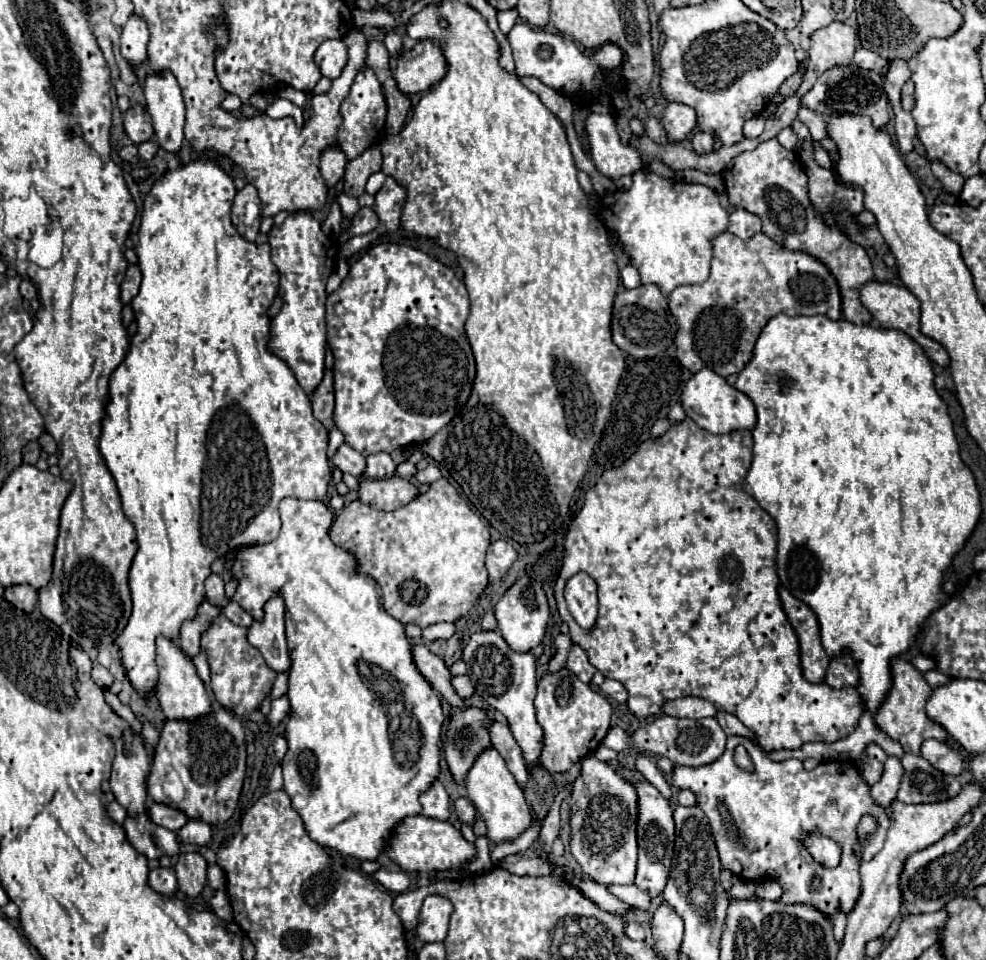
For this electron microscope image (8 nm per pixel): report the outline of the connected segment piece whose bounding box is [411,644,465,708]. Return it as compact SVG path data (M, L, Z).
M413 644L411 648L413 652L413 664L417 666L419 674L437 690L441 692L441 696L455 708L461 708L465 706L465 702L457 696L457 692L453 692L453 686L451 686L451 672L449 668L445 666L445 662L433 654L431 650L427 650L423 644Z

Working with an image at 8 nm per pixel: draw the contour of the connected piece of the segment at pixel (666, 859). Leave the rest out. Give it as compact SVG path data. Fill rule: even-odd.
M647 780L633 782L637 792L637 842L639 842L639 864L637 864L637 878L635 884L647 890L653 898L657 898L667 882L671 860L673 860L673 842L675 842L675 822L673 822L673 808L661 796L661 792Z

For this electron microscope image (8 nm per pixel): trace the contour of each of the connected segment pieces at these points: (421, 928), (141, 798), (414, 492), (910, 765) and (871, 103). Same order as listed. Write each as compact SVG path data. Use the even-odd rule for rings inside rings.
M431 894L423 900L423 908L419 914L417 936L423 942L443 942L449 928L449 916L453 912L453 904L449 898L441 894Z
M129 730L123 734L119 752L113 760L111 780L115 800L127 810L127 816L137 816L147 810L147 790L145 776L149 772L151 760L145 752L141 738Z
M401 476L369 480L361 478L359 482L359 500L377 510L397 510L419 496L417 484Z
M905 754L901 762L905 776L899 788L899 802L933 804L951 800L961 792L961 782L955 776L935 770L923 756Z
M855 64L849 66L835 66L823 72L813 88L805 94L801 100L801 106L807 106L815 110L821 116L829 114L857 114L857 116L869 116L875 128L885 128L889 122L889 102L883 90L883 78L877 72L863 70Z

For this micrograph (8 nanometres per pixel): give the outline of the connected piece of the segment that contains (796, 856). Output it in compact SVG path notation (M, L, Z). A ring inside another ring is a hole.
M731 736L727 738L727 748L719 760L713 764L701 766L701 768L681 768L675 766L673 770L673 786L677 788L689 788L697 796L697 806L707 814L709 826L721 856L723 868L731 870L735 876L745 880L761 880L771 878L781 888L783 894L777 900L779 904L807 904L819 910L823 916L833 920L837 912L849 914L855 908L855 902L861 894L861 880L859 880L859 860L853 856L853 844L855 844L855 828L859 824L859 818L863 814L873 814L879 820L879 830L869 836L869 848L863 852L863 860L871 860L885 842L885 834L889 828L889 816L885 814L885 808L875 804L869 784L863 780L859 764L857 762L821 762L815 770L807 772L803 768L801 760L783 760L773 762L767 758L767 754L759 748L757 742L745 736ZM737 744L743 744L755 764L755 772L743 772L737 768L733 760L733 750ZM809 834L815 836L827 836L833 838L841 846L841 860L835 868L827 868L819 862L815 862L805 846L805 838Z

